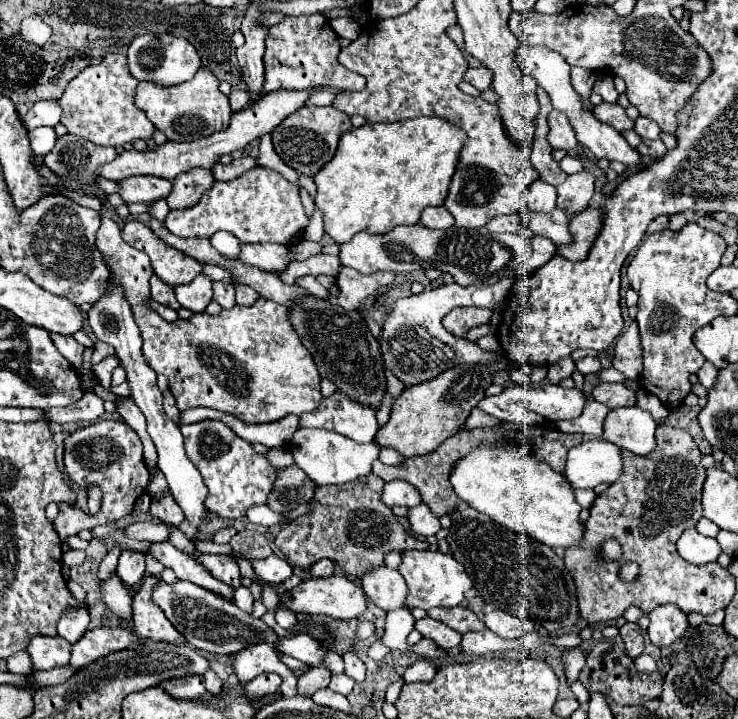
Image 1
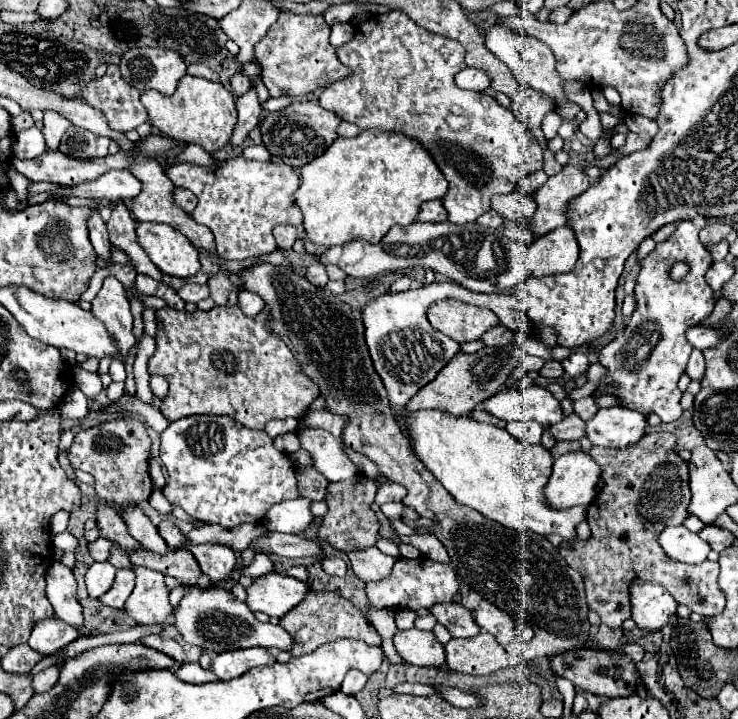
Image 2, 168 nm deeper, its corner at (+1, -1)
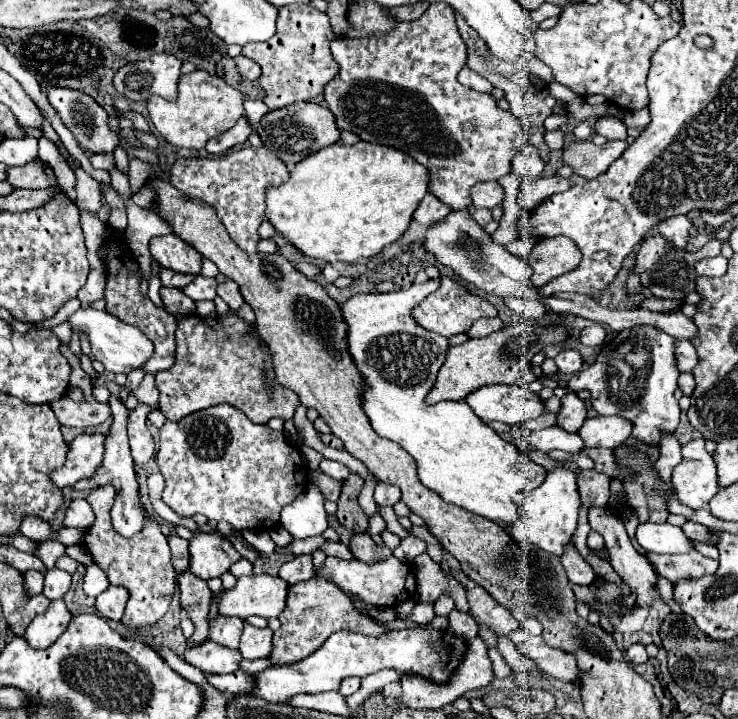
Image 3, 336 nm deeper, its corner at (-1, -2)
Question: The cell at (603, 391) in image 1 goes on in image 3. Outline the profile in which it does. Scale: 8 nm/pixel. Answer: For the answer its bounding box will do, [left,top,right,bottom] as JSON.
[556,392,586,432]

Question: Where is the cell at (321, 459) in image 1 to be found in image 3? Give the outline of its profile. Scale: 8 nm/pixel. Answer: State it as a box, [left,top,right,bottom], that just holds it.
[320,458,350,480]

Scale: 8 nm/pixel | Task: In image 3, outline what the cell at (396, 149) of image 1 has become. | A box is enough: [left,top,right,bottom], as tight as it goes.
[266,140,428,264]

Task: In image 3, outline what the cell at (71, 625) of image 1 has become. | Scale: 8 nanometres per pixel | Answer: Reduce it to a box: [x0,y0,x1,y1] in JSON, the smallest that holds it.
[44,568,70,600]

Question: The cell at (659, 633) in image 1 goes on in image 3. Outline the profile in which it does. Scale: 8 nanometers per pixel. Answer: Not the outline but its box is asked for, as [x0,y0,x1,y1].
[588,506,656,606]

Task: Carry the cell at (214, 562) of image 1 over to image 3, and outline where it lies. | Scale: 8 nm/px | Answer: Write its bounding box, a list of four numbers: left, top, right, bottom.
[190,532,242,580]

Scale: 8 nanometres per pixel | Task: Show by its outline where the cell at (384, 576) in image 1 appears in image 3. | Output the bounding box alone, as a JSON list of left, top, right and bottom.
[350,534,392,562]

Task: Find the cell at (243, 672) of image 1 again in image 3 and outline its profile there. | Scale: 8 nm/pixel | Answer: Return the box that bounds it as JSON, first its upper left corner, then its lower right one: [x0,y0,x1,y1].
[182,638,242,674]

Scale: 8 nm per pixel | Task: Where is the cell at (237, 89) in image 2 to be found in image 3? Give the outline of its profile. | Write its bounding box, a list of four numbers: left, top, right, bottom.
[234,56,260,80]

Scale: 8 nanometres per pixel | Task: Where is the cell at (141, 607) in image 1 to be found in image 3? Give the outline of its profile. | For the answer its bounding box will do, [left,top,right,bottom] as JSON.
[84,484,176,628]

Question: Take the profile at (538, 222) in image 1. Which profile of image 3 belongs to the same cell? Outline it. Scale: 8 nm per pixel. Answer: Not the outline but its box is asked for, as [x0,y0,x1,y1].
[470,182,504,208]

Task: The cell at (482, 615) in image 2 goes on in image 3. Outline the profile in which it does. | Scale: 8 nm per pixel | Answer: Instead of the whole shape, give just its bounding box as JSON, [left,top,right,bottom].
[466,586,518,634]

